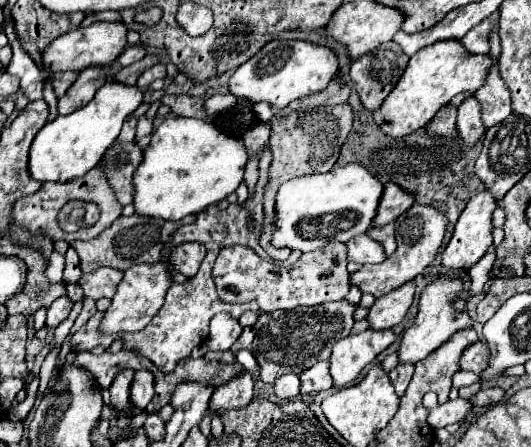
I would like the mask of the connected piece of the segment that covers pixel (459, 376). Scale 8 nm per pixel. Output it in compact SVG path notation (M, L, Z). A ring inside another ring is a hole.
M464 370L456 372L454 374L454 380L452 380L452 384L456 388L462 388L462 386L468 386L468 384L474 384L474 382L480 382L480 376L476 376L472 372L464 372Z

